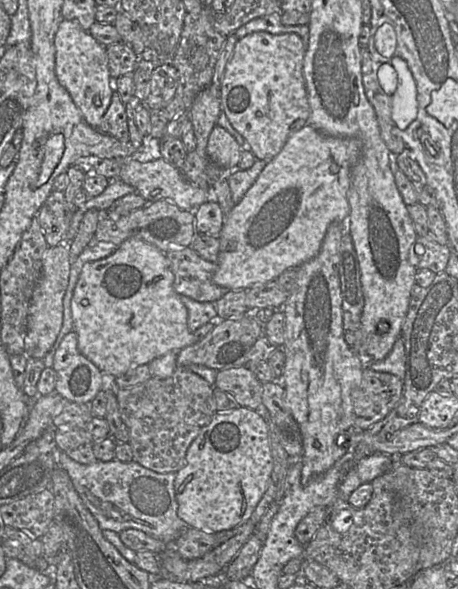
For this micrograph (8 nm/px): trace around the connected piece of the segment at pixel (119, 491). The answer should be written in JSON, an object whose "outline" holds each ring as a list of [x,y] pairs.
{"outline":[[[48,428],[38,439],[30,442],[24,452],[49,453],[56,449],[56,467],[67,471],[75,490],[86,508],[92,513],[102,530],[120,533],[126,529],[137,529],[161,540],[167,549],[176,551],[176,540],[189,527],[177,515],[174,481],[176,473],[157,473],[131,460],[107,462],[95,460],[85,465],[71,459],[55,447],[54,428]]]}

